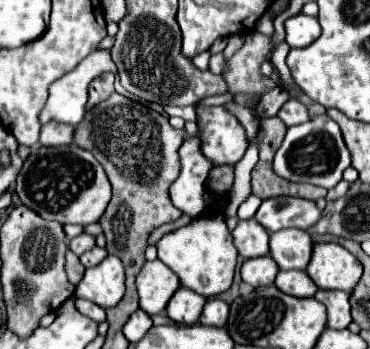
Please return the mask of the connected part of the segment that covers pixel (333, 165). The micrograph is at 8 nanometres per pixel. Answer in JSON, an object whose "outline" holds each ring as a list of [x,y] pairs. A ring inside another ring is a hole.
{"outline":[[[322,114],[304,124],[288,128],[284,142],[276,152],[272,168],[278,176],[286,176],[290,182],[308,182],[322,188],[334,188],[342,180],[342,172],[348,166],[350,166],[350,152],[342,140],[340,128],[334,120]]]}

